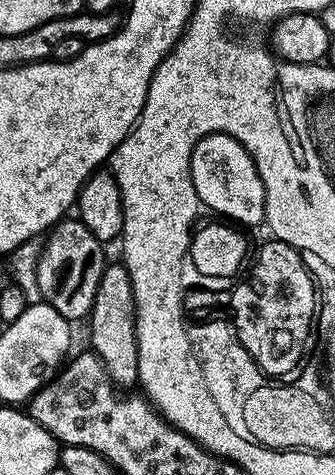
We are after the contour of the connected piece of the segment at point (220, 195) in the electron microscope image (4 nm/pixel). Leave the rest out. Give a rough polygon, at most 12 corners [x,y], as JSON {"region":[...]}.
{"region":[[234,137],[191,151],[199,202],[235,224],[260,225],[265,189]]}

